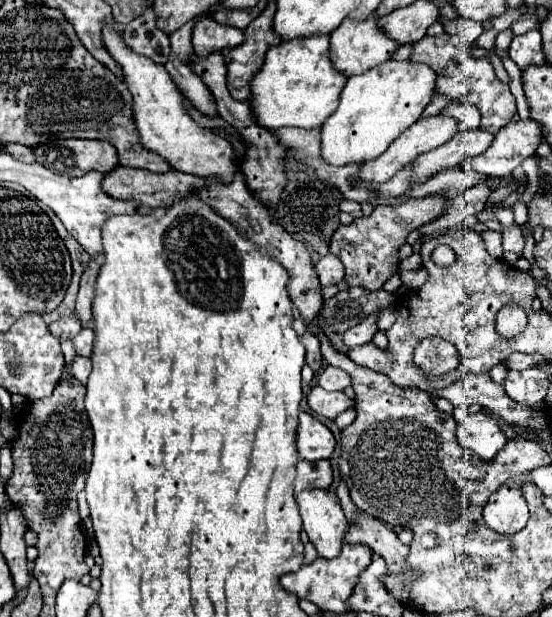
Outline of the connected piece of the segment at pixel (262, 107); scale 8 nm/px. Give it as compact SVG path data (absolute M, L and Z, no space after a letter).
M316 33L312 37L282 41L268 49L262 69L256 73L256 79L252 79L252 115L270 131L280 127L322 127L336 111L346 81L346 75L338 73L332 65L330 35Z

